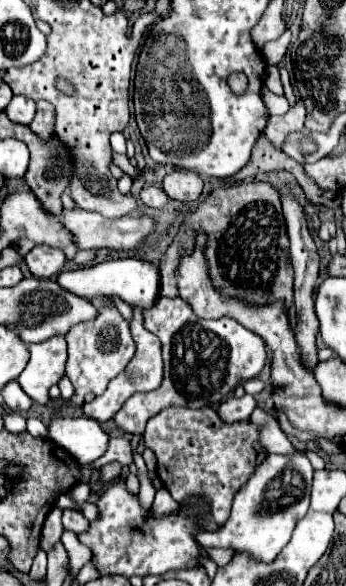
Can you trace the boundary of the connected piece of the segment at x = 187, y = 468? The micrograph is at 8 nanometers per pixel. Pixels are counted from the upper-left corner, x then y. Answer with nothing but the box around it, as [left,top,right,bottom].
[143,406,267,522]

